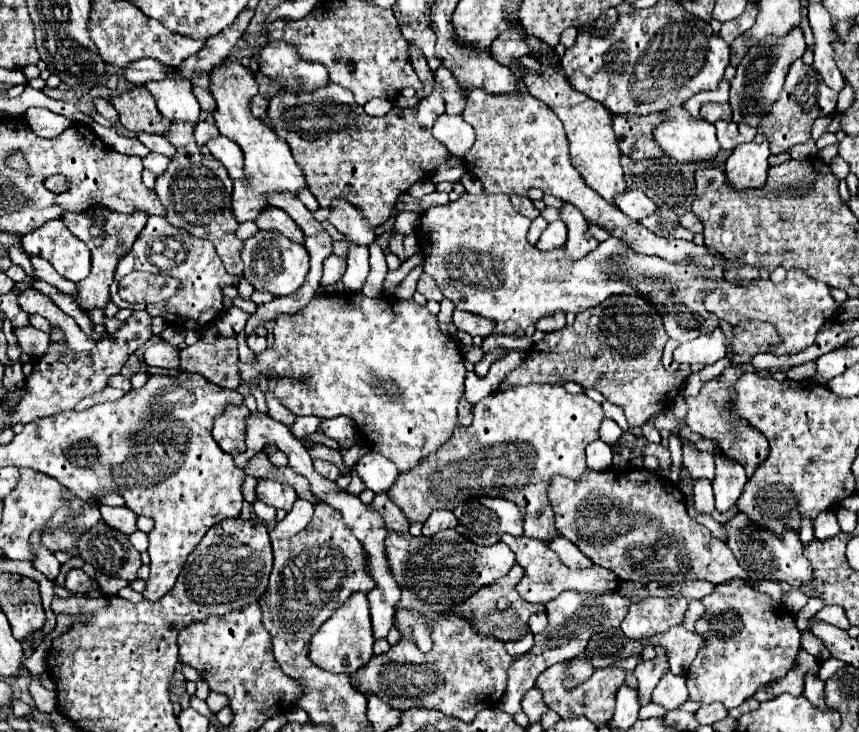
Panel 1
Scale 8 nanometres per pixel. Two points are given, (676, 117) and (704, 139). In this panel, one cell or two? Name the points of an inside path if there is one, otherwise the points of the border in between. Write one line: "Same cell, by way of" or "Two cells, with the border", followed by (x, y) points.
Same cell, by way of (686, 134)

